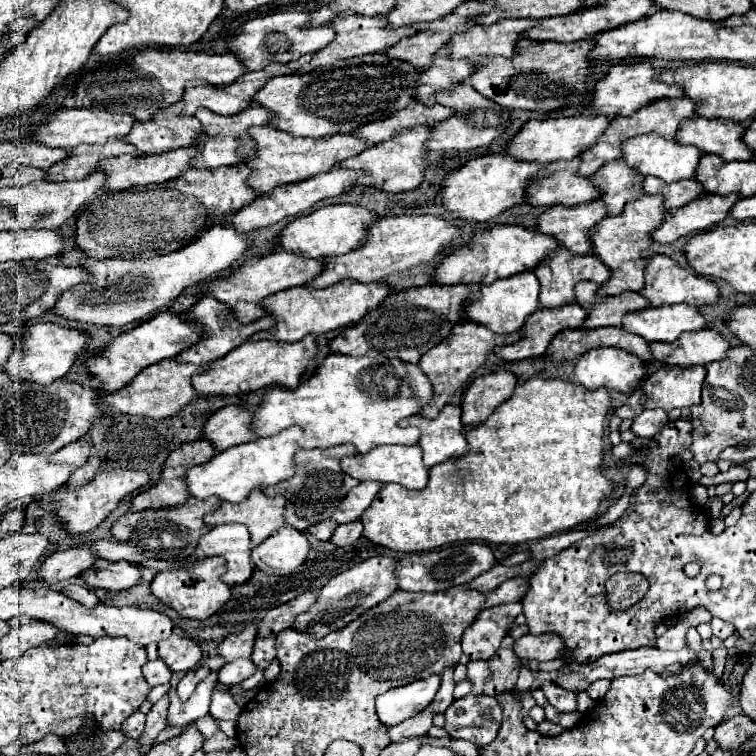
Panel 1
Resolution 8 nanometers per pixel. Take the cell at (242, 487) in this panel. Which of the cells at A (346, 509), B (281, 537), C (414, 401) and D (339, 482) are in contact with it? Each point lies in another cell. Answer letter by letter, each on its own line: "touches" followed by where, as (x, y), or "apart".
A: apart
B: apart
C: touches (284, 429)
D: touches (288, 477)

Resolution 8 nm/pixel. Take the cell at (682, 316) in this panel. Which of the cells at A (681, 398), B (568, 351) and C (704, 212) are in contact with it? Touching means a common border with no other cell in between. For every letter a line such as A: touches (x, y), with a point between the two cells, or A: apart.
A: apart
B: touches (636, 334)
C: apart

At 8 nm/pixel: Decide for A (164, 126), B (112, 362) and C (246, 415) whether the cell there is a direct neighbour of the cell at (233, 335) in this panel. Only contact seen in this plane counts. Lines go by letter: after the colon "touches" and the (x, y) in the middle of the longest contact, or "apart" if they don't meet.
A: apart
B: touches (199, 338)
C: apart

